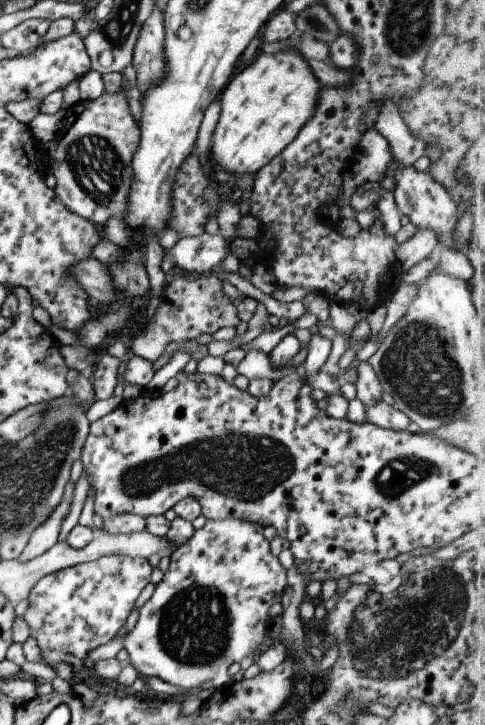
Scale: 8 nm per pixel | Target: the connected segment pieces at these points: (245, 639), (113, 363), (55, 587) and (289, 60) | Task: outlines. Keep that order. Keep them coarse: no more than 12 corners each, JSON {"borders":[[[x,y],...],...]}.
{"borders":[[[206,524],[126,634],[198,691],[263,651],[288,582],[264,526]],[[104,352],[91,380],[97,400],[107,400],[118,384],[121,359]],[[108,555],[38,580],[23,617],[45,664],[89,686],[150,582],[148,559]],[[296,52],[260,54],[222,92],[209,154],[255,174],[314,114]]]}

